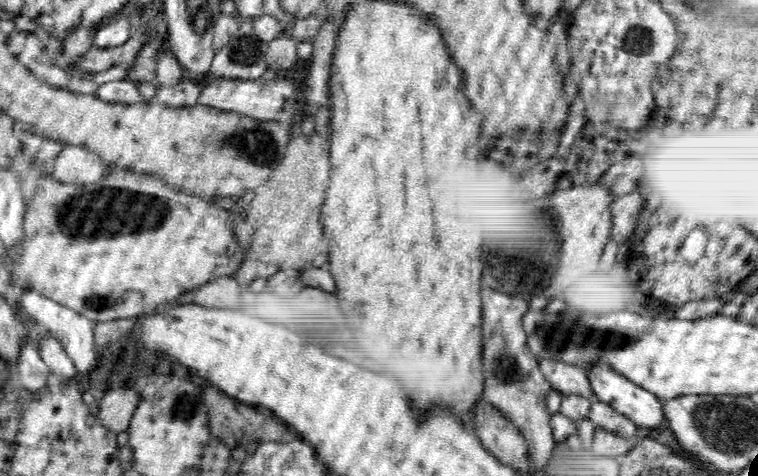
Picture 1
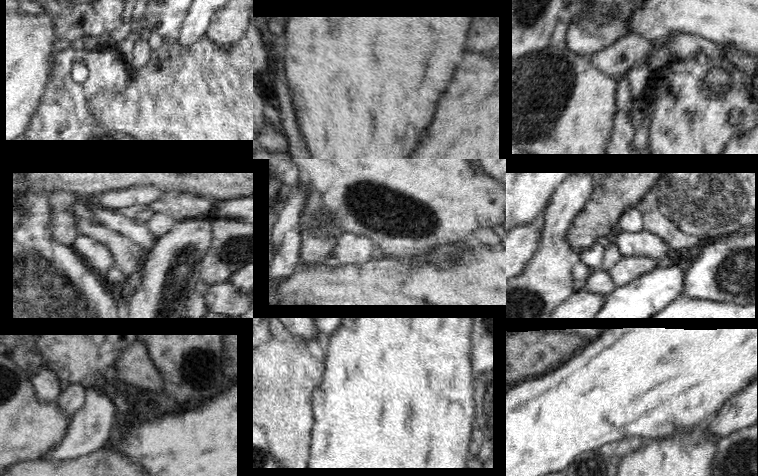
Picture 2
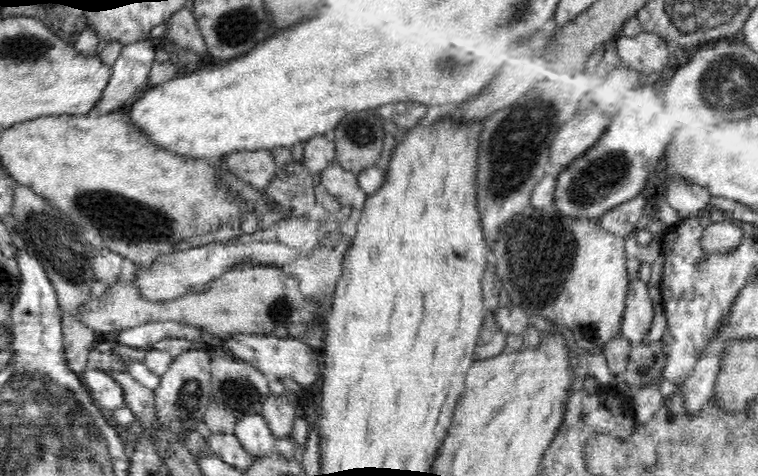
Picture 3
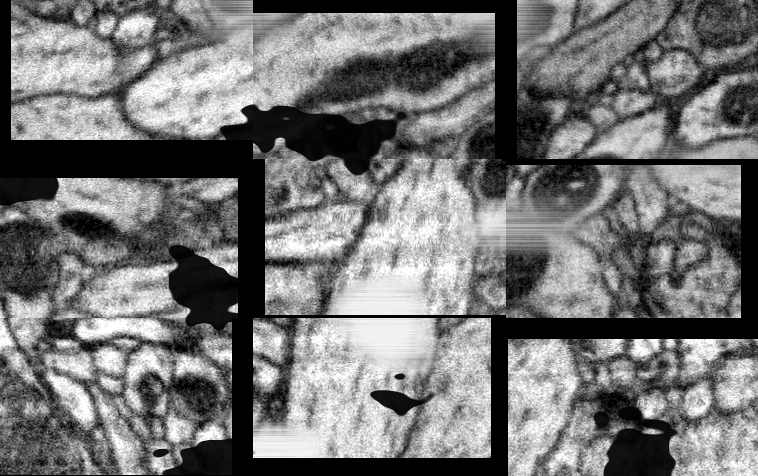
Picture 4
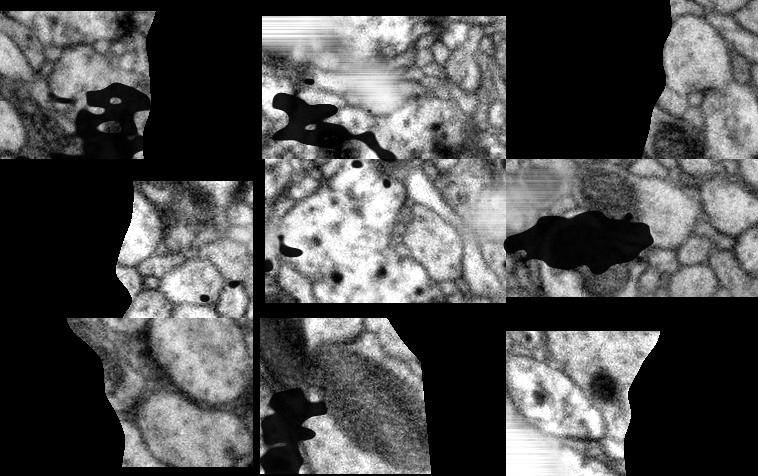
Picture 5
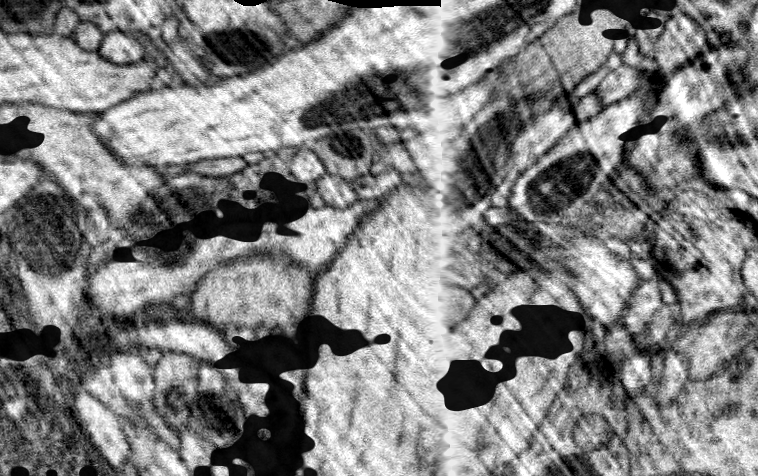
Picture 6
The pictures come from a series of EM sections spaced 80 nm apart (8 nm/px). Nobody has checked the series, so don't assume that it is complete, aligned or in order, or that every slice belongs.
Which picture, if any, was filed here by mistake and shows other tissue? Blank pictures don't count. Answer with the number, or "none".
5

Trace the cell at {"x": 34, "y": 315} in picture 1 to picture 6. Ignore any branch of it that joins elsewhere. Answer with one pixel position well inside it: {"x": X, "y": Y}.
{"x": 119, "y": 48}

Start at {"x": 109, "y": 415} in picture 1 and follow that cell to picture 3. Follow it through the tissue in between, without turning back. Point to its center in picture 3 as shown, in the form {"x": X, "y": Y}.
{"x": 182, "y": 28}

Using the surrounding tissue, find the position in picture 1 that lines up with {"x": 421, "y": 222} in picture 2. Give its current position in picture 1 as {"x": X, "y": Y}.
{"x": 145, "y": 213}

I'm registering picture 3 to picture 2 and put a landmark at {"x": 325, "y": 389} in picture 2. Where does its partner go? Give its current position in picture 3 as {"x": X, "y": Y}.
{"x": 353, "y": 246}

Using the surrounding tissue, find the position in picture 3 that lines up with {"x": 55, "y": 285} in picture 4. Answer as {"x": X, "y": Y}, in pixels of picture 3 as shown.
{"x": 100, "y": 275}

